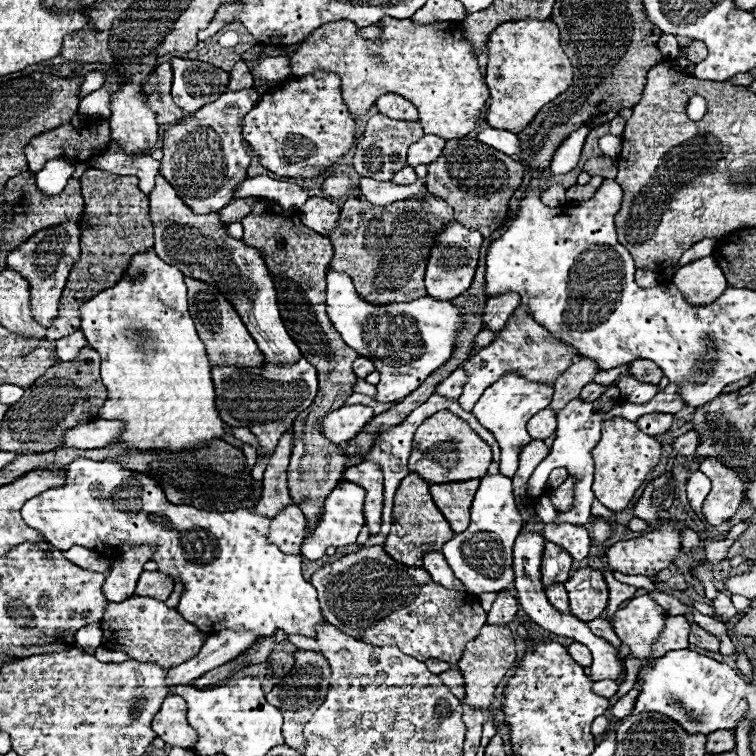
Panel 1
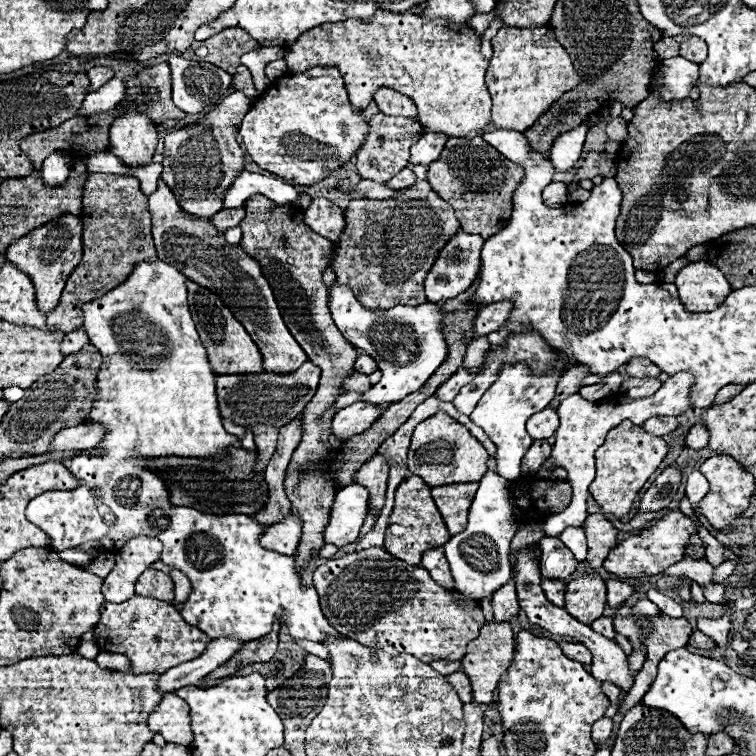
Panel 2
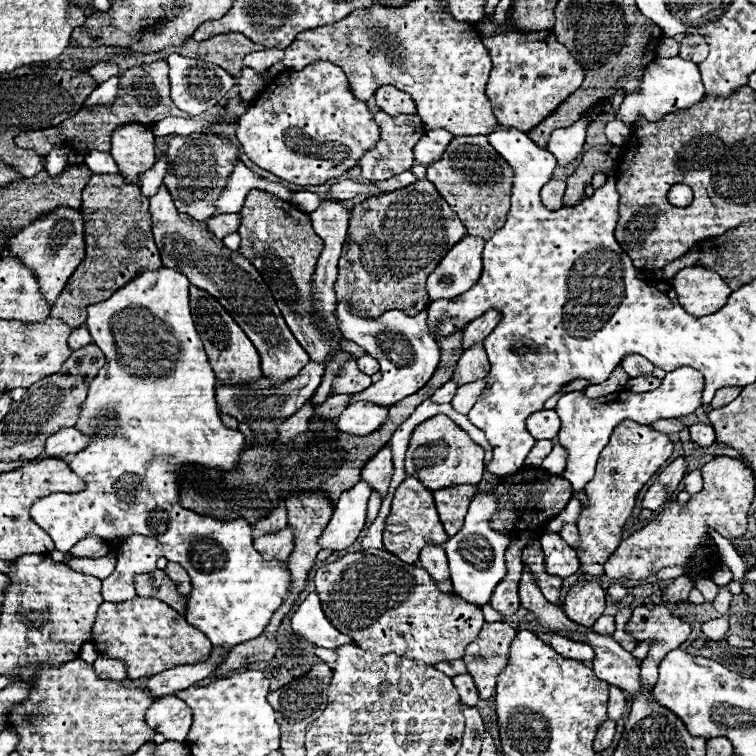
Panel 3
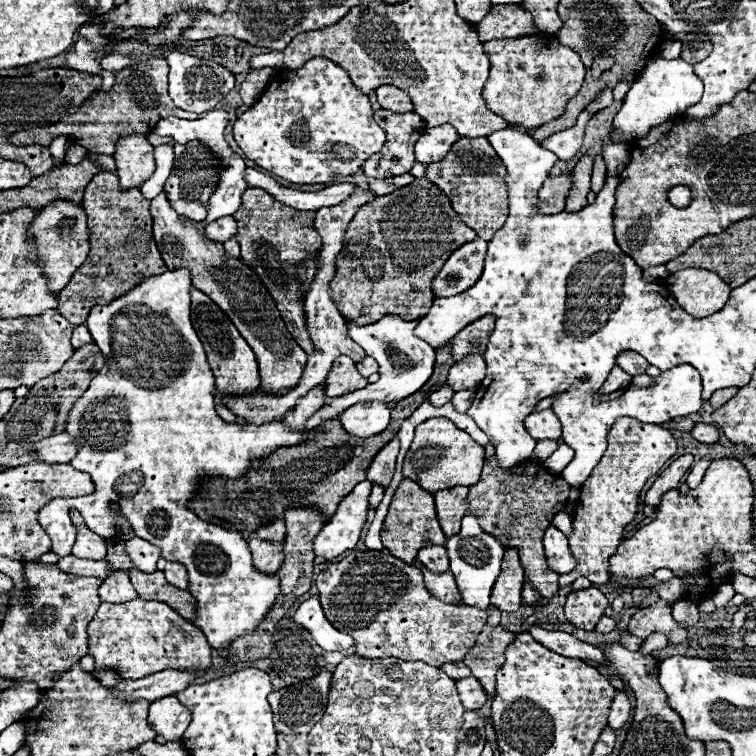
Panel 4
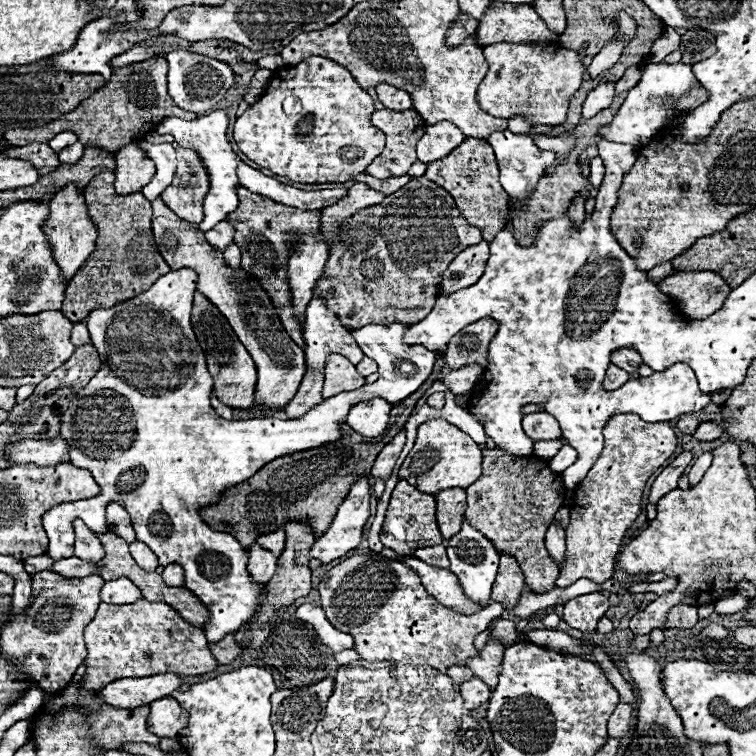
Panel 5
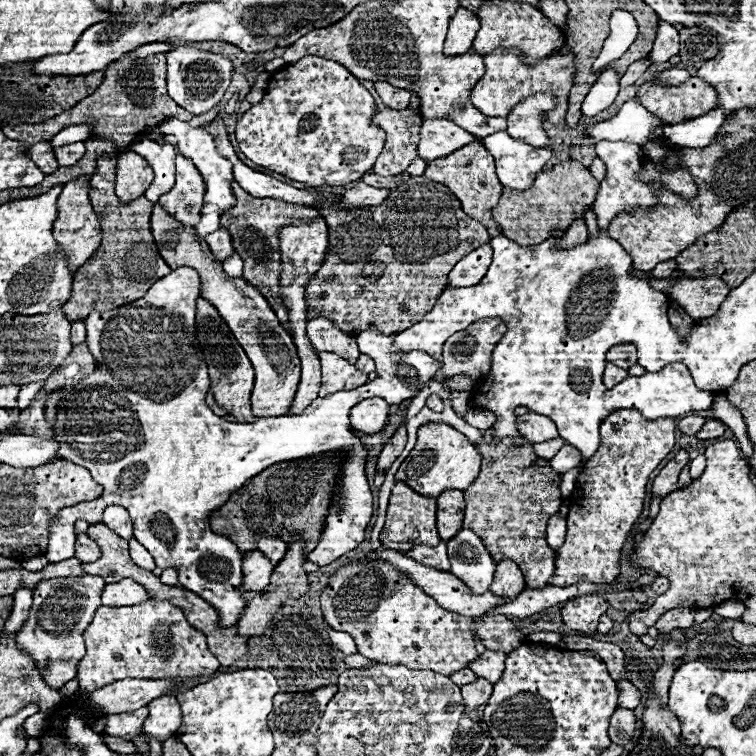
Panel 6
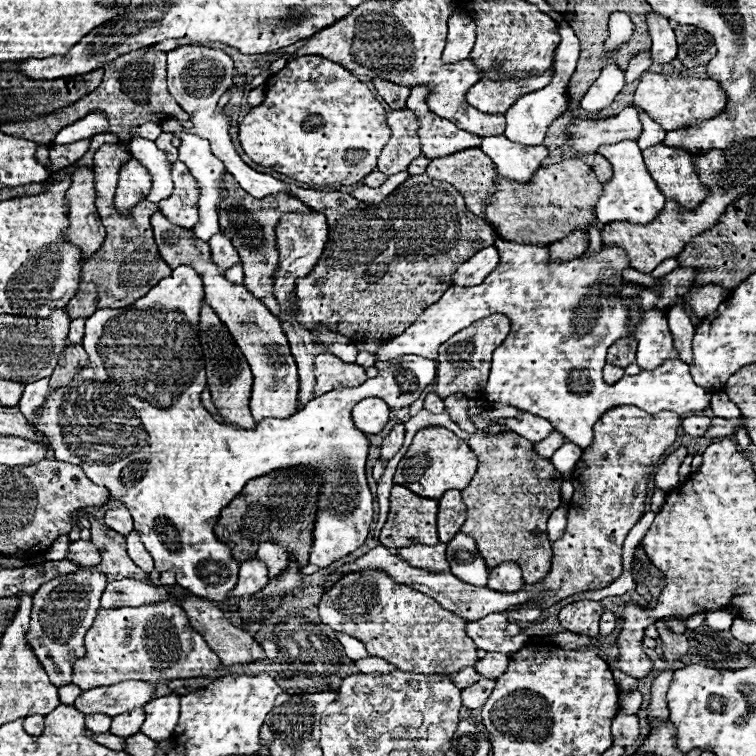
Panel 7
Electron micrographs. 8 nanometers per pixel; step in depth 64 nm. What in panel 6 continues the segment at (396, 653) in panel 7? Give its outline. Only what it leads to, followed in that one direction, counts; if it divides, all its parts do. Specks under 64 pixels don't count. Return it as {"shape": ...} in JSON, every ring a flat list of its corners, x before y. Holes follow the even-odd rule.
{"shape":[[358,560,346,564,322,590,320,604,324,622,334,630,352,634,360,646,360,654,374,662,404,664,412,670,434,670,436,674,450,676,478,658,470,632,474,620,440,608,434,598,386,562]]}

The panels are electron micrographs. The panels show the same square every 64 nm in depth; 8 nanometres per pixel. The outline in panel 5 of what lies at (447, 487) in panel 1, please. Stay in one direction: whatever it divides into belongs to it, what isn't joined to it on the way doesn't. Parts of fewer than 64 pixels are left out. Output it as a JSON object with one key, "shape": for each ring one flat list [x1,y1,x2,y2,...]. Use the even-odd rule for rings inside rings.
{"shape":[[450,488,436,494,436,504,438,504,438,526,444,540,448,540,462,528,466,494,462,488]]}

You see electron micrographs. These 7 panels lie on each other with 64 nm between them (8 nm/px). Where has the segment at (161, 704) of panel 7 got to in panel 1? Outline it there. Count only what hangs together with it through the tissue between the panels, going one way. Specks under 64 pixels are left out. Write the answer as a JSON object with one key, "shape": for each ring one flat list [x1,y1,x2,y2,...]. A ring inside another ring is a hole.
{"shape":[[166,696,162,708,152,720,152,730,170,746,180,746,192,750,198,742,196,730,186,720,186,702,180,696]]}

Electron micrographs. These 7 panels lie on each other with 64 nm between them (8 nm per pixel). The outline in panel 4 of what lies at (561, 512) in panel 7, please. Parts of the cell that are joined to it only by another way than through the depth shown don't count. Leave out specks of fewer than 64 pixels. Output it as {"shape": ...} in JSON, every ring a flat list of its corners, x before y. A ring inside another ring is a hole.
{"shape":[[550,526,546,530,546,536,544,536,544,548,546,548,546,558,548,558,548,566,552,570,556,570,558,574,566,574,570,570,574,570,576,566,576,560,572,558,572,552,568,548,568,540,566,536]]}

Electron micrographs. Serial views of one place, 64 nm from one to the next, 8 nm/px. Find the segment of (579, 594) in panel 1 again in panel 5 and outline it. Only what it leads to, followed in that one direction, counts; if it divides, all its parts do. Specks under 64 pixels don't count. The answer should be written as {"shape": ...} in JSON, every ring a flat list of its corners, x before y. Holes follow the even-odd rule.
{"shape":[[600,592,576,596,564,604,562,618,570,628,582,630,582,632,594,632,598,620,606,614,610,608,610,602]]}

